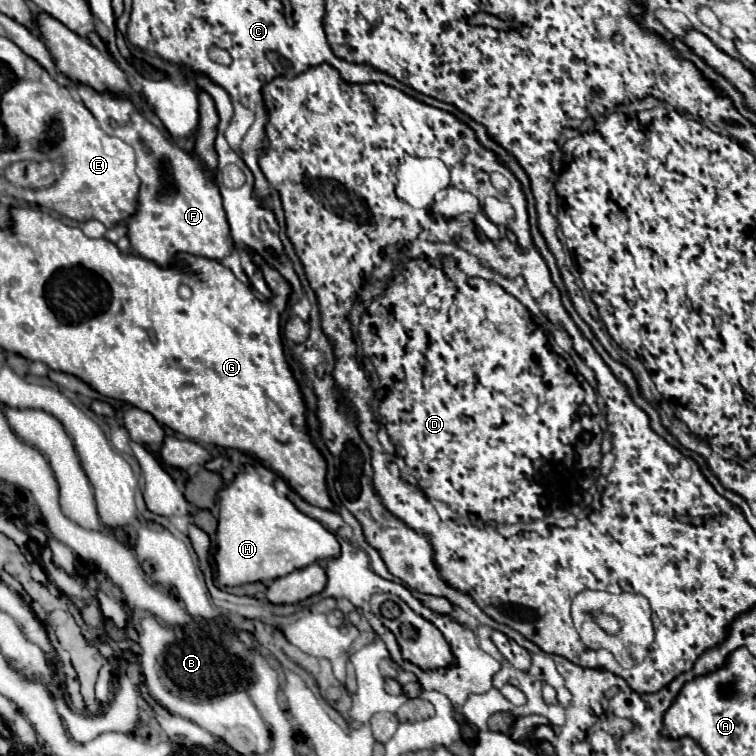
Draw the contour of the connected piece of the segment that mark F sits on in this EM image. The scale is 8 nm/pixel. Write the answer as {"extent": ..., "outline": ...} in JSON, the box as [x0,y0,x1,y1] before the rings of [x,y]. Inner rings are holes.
{"extent":[76,84,232,266],"outline":[[[76,84],[78,94],[84,102],[84,106],[96,116],[96,120],[100,122],[100,126],[110,134],[116,136],[120,140],[124,140],[126,144],[130,144],[136,150],[136,174],[140,178],[140,192],[138,192],[138,202],[136,202],[136,212],[126,220],[128,226],[128,240],[132,244],[132,250],[138,256],[144,256],[160,266],[166,266],[172,262],[174,254],[178,252],[186,252],[192,256],[204,256],[204,258],[224,258],[230,254],[232,250],[232,240],[228,236],[228,222],[224,220],[224,208],[222,208],[222,198],[214,180],[216,174],[216,152],[214,152],[214,138],[216,138],[216,124],[218,124],[218,114],[214,108],[214,100],[210,98],[210,94],[206,92],[198,92],[198,112],[200,112],[200,120],[198,126],[194,130],[194,150],[188,152],[180,146],[180,142],[174,142],[174,138],[164,136],[152,122],[148,122],[138,110],[136,106],[120,94],[114,92],[96,92],[92,86],[88,84]],[[108,118],[114,118],[120,128],[112,128],[108,124]]]}

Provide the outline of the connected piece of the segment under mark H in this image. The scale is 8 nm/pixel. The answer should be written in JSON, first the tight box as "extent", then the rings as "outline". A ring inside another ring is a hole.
{"extent":[214,470,340,586],"outline":[[[244,470],[218,490],[218,530],[214,570],[222,586],[246,582],[270,582],[288,572],[340,556],[336,536],[318,520],[302,514],[286,496],[278,496],[272,484],[260,480],[254,470]]]}

